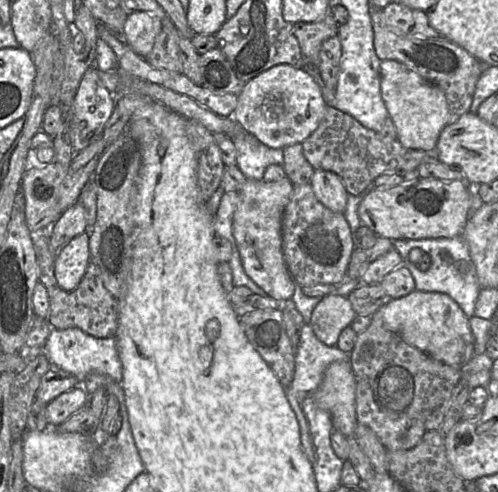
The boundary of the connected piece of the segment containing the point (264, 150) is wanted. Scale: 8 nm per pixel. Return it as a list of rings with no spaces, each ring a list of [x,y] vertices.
[[[235,121],[236,129],[230,135],[237,150],[237,165],[246,179],[260,180],[272,164],[283,165],[283,148],[271,148]]]

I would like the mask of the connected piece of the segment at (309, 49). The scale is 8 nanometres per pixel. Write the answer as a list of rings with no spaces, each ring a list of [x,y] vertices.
[[[329,6],[325,18],[312,23],[294,23],[293,33],[307,64],[318,65],[318,56],[323,42],[338,35],[339,24],[336,22]]]

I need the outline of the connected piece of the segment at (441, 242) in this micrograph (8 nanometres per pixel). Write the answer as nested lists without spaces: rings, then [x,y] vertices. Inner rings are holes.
[[[462,236],[453,238],[399,239],[393,241],[394,249],[398,251],[415,280],[415,289],[425,292],[441,292],[454,299],[468,318],[475,316],[475,306],[480,292],[476,266],[471,258],[467,243]],[[412,248],[420,248],[431,256],[431,266],[421,271],[408,261]]]

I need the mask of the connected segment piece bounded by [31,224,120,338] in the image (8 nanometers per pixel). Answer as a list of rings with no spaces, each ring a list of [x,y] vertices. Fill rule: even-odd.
[[[49,224],[31,232],[39,266],[39,281],[48,292],[48,320],[52,329],[79,328],[84,333],[97,338],[115,336],[119,322],[120,302],[105,288],[100,268],[93,260],[90,260],[81,282],[74,290],[65,291],[58,285],[54,274],[56,254],[50,251],[53,225]]]

